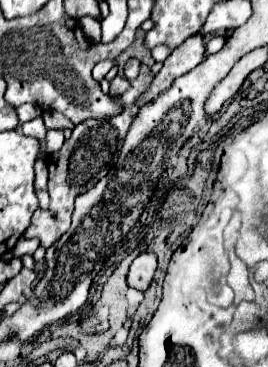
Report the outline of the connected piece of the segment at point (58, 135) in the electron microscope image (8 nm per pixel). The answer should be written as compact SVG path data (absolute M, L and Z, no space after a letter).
M62 128L46 132L46 154L58 152L62 148L62 144L64 144L64 130Z

